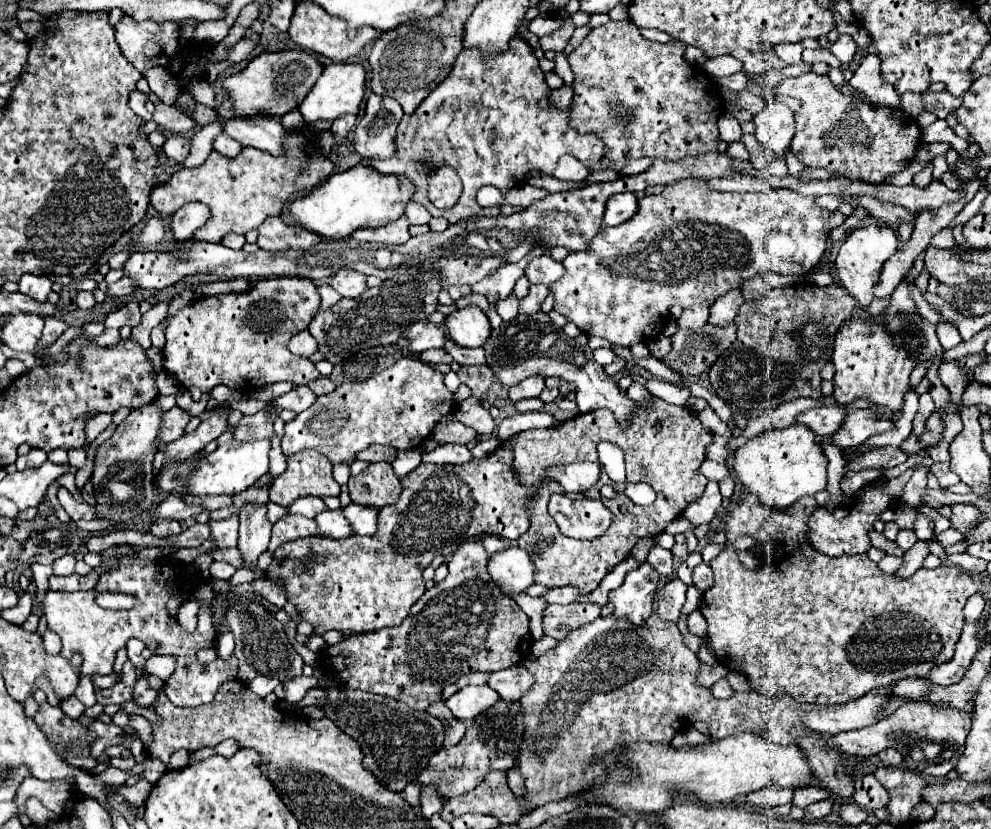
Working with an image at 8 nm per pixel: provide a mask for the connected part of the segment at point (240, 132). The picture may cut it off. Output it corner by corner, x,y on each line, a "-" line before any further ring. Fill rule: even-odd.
256,117
256,119
230,119
226,121
224,131
238,139
242,145
266,151
274,157
286,155
284,139
286,131
284,127
268,117

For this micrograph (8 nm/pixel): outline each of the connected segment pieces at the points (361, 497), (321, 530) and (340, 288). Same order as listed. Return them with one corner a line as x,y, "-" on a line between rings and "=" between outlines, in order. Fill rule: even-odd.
370,463
360,475
350,477
348,487
354,503
376,509
396,503
404,489
390,463
=
340,509
338,511
322,511
314,517
318,525
318,535
320,537
330,537
330,539
342,539
352,533
350,523
342,517
=
340,271
336,273
330,283
328,283
334,291
338,291
342,297
346,299
356,299
362,295
362,291
366,289
366,275
358,273
358,271

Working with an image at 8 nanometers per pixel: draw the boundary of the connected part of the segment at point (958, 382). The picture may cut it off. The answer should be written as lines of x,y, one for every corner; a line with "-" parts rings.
956,359
952,361
944,361
938,369
938,377
942,381
942,385
950,391
950,403
946,405
948,411
958,409
958,405
962,405
962,393
966,389
966,373
964,369
958,365

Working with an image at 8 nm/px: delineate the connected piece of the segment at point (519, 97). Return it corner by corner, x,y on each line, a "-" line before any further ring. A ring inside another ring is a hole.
512,37
510,49
502,53
502,57
494,57
494,61
482,61
478,53
460,53
450,75
418,105
412,115
402,117
398,125
396,153
384,161
362,159
360,163
386,175
406,177
416,187
412,201
424,205
434,217
446,217
450,223
474,215
500,215
500,211
486,211
478,207
476,191
480,187
494,185
500,191
508,191
522,183
522,177
526,177
530,171
542,171
546,175
552,175
562,155
572,155
580,159
586,167
596,165
604,157
606,145
596,133
578,133
574,127
570,127
570,109
558,109
552,103
550,107
542,109
542,97
550,97
550,87
544,81
544,73
538,65
538,59
534,57
534,51
524,39
-
432,165
450,165
462,179
464,191
452,209
436,209
428,199
428,179
432,169
436,169

